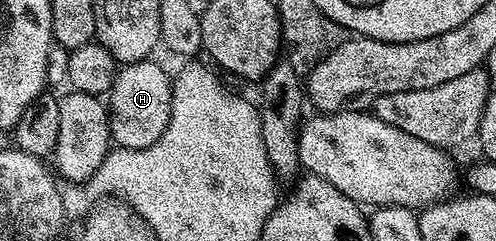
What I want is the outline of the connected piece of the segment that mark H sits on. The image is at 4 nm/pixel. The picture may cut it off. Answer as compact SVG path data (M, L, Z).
M143 61L140 63L127 63L114 76L114 84L108 92L108 110L110 113L110 134L113 142L119 148L127 151L144 149L152 145L164 133L164 129L170 120L170 89L171 76L166 76L166 71L155 61Z

